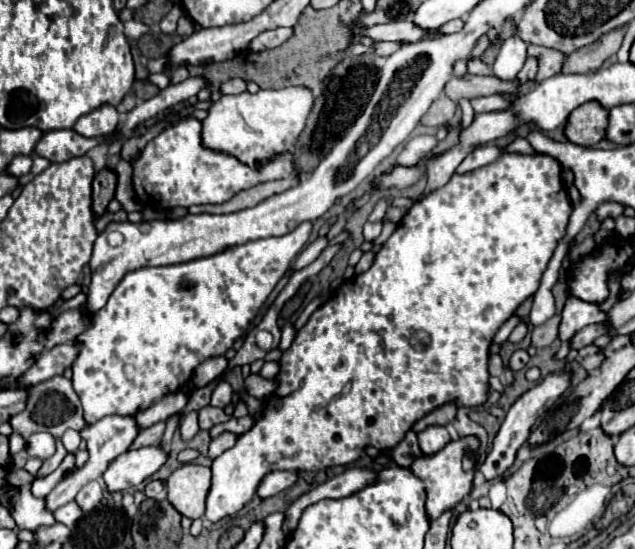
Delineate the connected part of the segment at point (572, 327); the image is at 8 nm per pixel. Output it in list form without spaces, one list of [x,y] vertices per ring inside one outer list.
[[[569,295],[567,303],[561,311],[561,323],[559,323],[559,339],[567,341],[571,339],[579,329],[587,327],[587,325],[603,325],[607,335],[615,335],[615,329],[609,321],[609,315],[605,311],[601,311],[599,303],[587,303],[581,301],[579,297]]]

